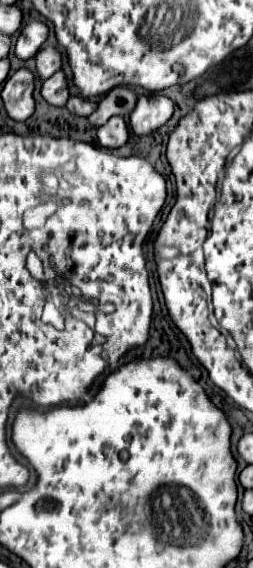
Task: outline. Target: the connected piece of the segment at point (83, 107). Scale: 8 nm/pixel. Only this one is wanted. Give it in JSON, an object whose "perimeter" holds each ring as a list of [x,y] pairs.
{"perimeter":[[[72,96],[68,102],[66,102],[66,110],[76,114],[76,116],[88,116],[96,110],[96,102],[90,102],[90,100],[84,100],[84,98],[78,98],[78,96]]]}

